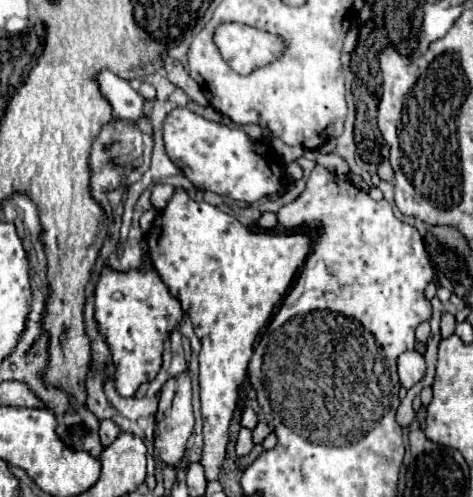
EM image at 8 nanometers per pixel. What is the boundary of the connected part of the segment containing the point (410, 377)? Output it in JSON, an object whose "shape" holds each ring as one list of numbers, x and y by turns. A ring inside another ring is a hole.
{"shape":[[404,351,398,357,398,377,402,387,410,389,424,377,424,373,426,373,426,363,418,351]]}

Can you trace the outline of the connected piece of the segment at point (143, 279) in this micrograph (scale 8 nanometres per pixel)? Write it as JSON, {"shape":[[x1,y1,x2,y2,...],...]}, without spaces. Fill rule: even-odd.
{"shape":[[144,261,144,267,146,267,144,273,140,273,140,271,118,273,118,271,106,267,100,275,98,285,96,285,96,313,94,315,96,315,98,327,100,327,106,343,110,347,112,359,118,365,116,389,122,397,134,397,134,393,138,391,138,387,144,381,152,381,152,377,156,377,160,363,162,363,162,343,170,335,170,331,176,329,176,325,182,319,180,301,168,293,166,285,162,283,162,279,156,275,154,267,148,261]]}

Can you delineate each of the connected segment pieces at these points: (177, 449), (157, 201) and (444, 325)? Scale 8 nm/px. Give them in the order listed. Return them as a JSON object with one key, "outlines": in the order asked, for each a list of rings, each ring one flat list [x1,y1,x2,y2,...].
{"outlines":[[[182,373,178,377,172,377,164,389,174,389,174,397,170,407,156,423,154,449,162,463,176,465,186,455,186,443,194,432,190,375]],[[160,185,160,187,152,187,152,197,150,197,150,203,152,203,152,207,154,209,164,209,166,207,166,203,168,203,168,199,170,199,170,195,172,195,172,187,164,187,164,185]],[[444,311,442,313,442,319,440,319,440,335,442,337,450,337,454,333,454,325,456,325,456,319,452,313]]]}

